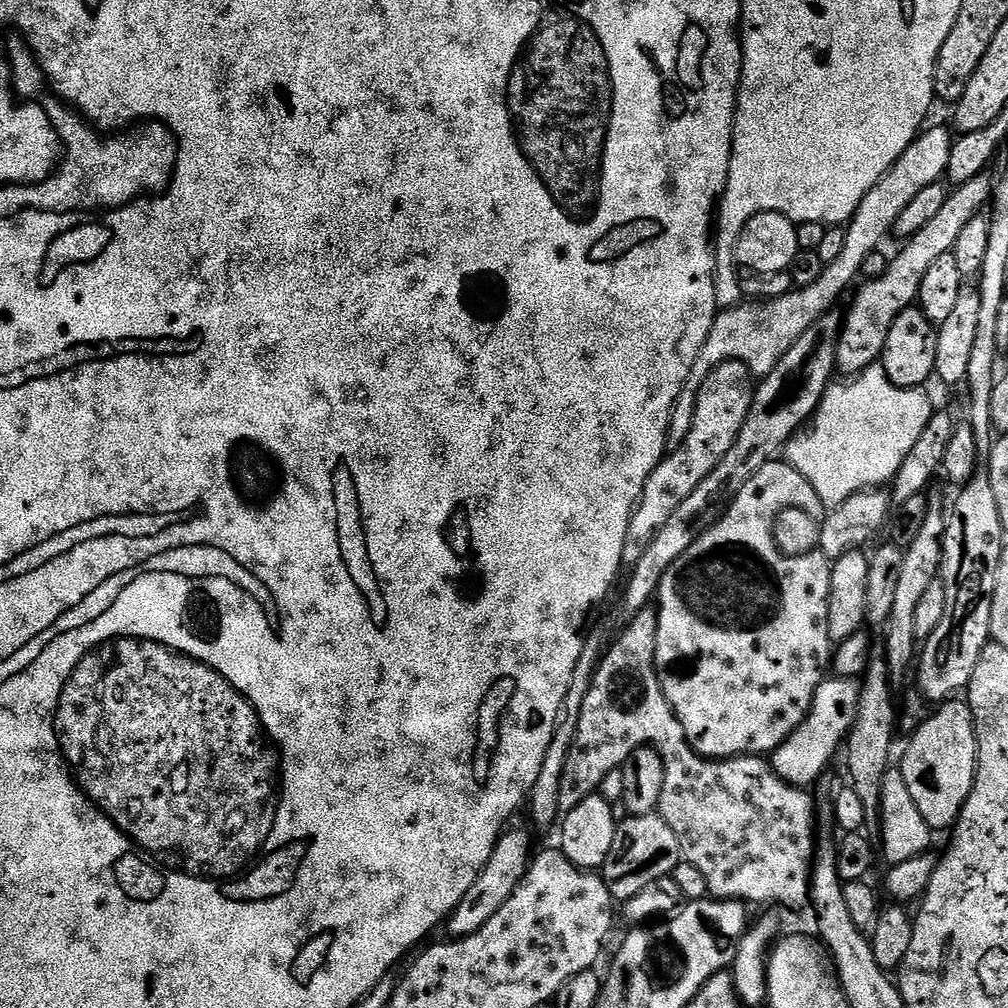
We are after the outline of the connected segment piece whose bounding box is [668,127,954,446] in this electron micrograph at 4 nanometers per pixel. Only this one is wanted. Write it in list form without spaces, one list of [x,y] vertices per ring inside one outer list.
[[[932,128],[921,131],[913,140],[911,146],[905,150],[898,158],[898,162],[888,171],[877,184],[872,187],[870,194],[866,194],[866,198],[862,198],[862,202],[858,206],[856,213],[852,215],[851,220],[846,225],[844,237],[846,238],[846,246],[842,246],[842,254],[833,264],[827,265],[821,271],[819,278],[806,288],[796,288],[788,291],[782,296],[775,299],[769,299],[767,302],[748,302],[750,304],[737,306],[721,311],[717,315],[714,326],[710,330],[710,334],[706,338],[706,342],[702,346],[702,350],[698,354],[698,358],[692,367],[690,378],[686,382],[686,386],[682,390],[682,394],[678,398],[678,402],[672,407],[672,421],[668,427],[669,445],[679,446],[684,443],[687,434],[692,428],[692,416],[696,410],[696,396],[699,394],[699,388],[703,384],[703,380],[714,371],[722,363],[729,363],[737,360],[738,363],[744,363],[756,378],[763,378],[770,374],[770,370],[774,370],[774,366],[778,366],[778,362],[782,362],[782,358],[786,358],[786,354],[791,348],[802,339],[808,331],[816,325],[818,321],[827,313],[833,311],[837,307],[836,303],[840,300],[840,295],[851,286],[857,283],[862,264],[866,258],[869,258],[872,252],[877,251],[881,247],[880,243],[887,238],[895,229],[898,218],[902,214],[902,210],[906,210],[906,206],[910,206],[910,202],[914,202],[914,197],[922,190],[926,190],[926,186],[931,184],[939,184],[945,179],[948,163],[950,162],[950,150],[954,143],[954,136],[951,131],[947,132],[944,128]]]

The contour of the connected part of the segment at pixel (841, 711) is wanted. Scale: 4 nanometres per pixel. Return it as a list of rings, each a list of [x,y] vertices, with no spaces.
[[[825,678],[816,691],[816,701],[812,703],[812,709],[808,712],[798,730],[771,753],[770,763],[772,771],[793,788],[811,789],[811,784],[828,768],[828,763],[836,756],[836,751],[841,751],[842,745],[847,741],[848,731],[854,726],[858,714],[858,702],[860,701],[860,684],[856,680],[841,680],[839,678]]]

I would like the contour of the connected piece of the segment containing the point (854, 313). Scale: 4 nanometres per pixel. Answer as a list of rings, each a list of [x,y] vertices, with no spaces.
[[[985,174],[983,176],[979,176],[978,178],[972,178],[970,182],[966,184],[959,185],[959,187],[957,187],[955,191],[953,191],[951,195],[949,195],[946,206],[942,206],[942,210],[938,210],[938,215],[934,217],[933,221],[930,222],[930,226],[926,226],[926,230],[922,230],[917,234],[917,236],[911,237],[911,239],[909,239],[907,243],[905,243],[908,245],[906,245],[905,248],[902,249],[896,257],[894,255],[891,257],[888,269],[886,270],[886,274],[884,274],[884,276],[882,276],[882,278],[880,278],[880,280],[878,281],[864,282],[859,285],[859,288],[861,287],[860,293],[858,293],[857,296],[853,298],[852,305],[850,305],[848,308],[848,316],[846,312],[846,315],[843,317],[844,329],[840,332],[840,341],[838,342],[838,350],[836,351],[836,367],[841,373],[843,371],[845,372],[845,377],[855,378],[859,376],[861,373],[867,371],[867,369],[871,367],[872,364],[877,363],[877,361],[879,361],[881,357],[883,357],[884,347],[886,346],[886,338],[890,334],[890,326],[894,326],[894,318],[898,318],[898,314],[902,314],[902,310],[913,307],[913,305],[915,305],[917,301],[919,301],[920,291],[922,290],[922,278],[926,278],[926,273],[930,271],[930,266],[934,266],[934,262],[938,262],[938,258],[942,258],[943,256],[949,255],[949,253],[951,253],[952,247],[956,245],[959,236],[961,236],[962,234],[962,230],[965,229],[967,225],[969,225],[970,218],[981,215],[981,213],[985,211],[986,205],[989,203],[989,201],[992,200],[994,180],[990,177],[991,175]]]

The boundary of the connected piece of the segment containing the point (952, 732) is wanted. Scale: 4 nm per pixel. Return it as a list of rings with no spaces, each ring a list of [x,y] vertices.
[[[953,698],[941,703],[937,708],[940,709],[933,716],[931,713],[915,729],[912,741],[909,742],[900,764],[898,760],[898,771],[902,774],[902,778],[906,778],[906,787],[909,788],[910,795],[914,797],[922,818],[926,818],[926,822],[934,830],[951,829],[955,825],[976,780],[976,723],[970,706],[963,699]]]

